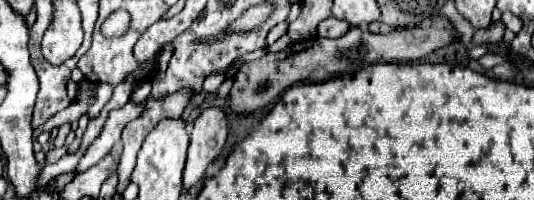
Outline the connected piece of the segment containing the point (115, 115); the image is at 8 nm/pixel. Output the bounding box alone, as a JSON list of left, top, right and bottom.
[74,101,146,175]

